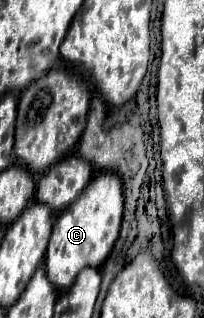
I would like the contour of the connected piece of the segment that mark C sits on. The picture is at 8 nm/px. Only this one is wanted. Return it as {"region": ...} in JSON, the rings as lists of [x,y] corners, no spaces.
{"region":[[[99,172],[97,176],[93,176],[91,184],[87,184],[87,188],[79,194],[79,200],[75,200],[75,204],[71,204],[67,212],[61,212],[57,216],[45,254],[45,266],[51,284],[57,286],[59,292],[69,290],[69,286],[83,268],[99,268],[105,262],[119,236],[123,200],[125,196],[121,178],[115,176],[115,172]]]}

